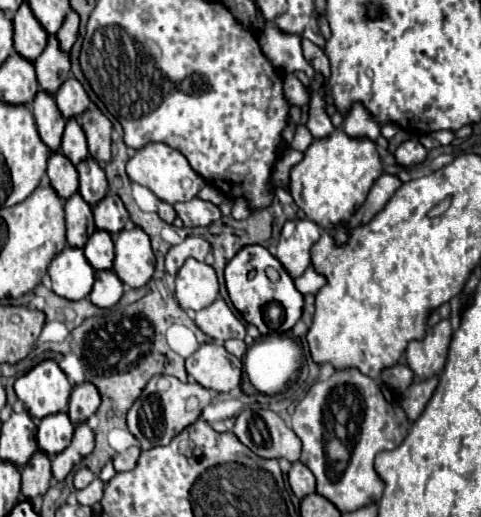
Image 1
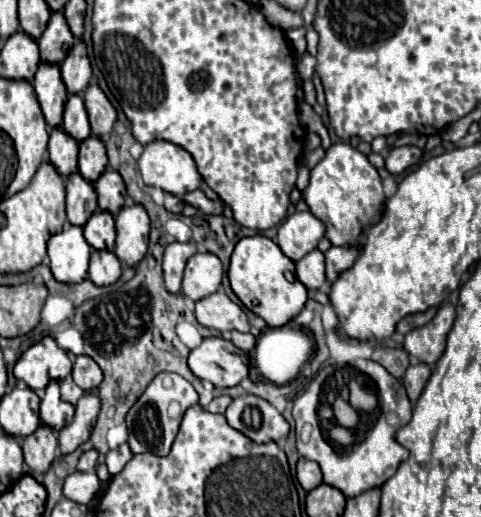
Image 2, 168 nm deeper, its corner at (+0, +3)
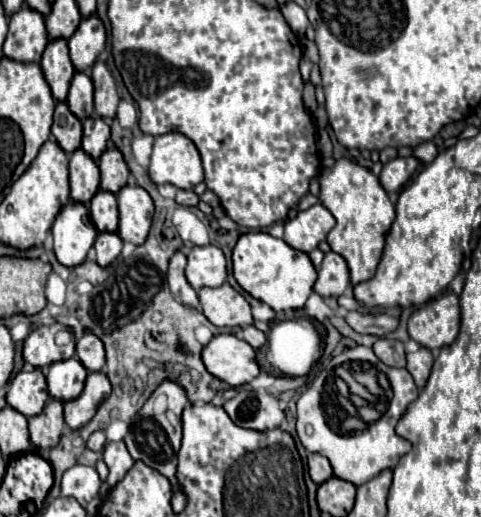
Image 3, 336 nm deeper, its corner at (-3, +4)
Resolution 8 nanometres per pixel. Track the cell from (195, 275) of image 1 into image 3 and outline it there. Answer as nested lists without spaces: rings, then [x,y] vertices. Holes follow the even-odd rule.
[[[214,245],[192,247],[186,265],[186,279],[196,291],[202,287],[220,287],[226,281],[224,253]]]

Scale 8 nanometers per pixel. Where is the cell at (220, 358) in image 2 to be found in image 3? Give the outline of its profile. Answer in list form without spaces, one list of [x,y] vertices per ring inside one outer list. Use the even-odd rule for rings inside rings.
[[[228,333],[216,335],[202,349],[202,361],[210,375],[226,381],[230,387],[250,383],[260,373],[254,349]]]

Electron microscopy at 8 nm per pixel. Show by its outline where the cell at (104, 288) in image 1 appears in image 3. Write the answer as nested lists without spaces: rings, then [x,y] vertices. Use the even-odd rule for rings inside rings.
[[[98,233],[96,241],[94,241],[94,249],[96,249],[96,263],[100,267],[108,267],[120,253],[122,253],[122,239],[116,233]]]

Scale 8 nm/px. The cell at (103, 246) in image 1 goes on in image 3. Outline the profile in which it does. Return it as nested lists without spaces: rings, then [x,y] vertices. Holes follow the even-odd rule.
[[[98,191],[94,199],[88,203],[90,217],[98,233],[116,233],[118,231],[118,205],[116,195]]]

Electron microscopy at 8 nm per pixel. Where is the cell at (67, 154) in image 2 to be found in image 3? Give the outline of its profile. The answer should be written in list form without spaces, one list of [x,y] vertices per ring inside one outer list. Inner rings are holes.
[[[58,103],[54,111],[54,125],[52,125],[54,141],[62,147],[64,153],[74,153],[80,149],[82,141],[82,123],[76,115],[70,113],[66,103]]]

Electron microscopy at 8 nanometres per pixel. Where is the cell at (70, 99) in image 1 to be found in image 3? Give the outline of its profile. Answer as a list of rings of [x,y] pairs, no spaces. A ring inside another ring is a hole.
[[[92,15],[88,19],[84,19],[76,33],[68,39],[68,47],[70,47],[70,59],[74,63],[76,71],[90,71],[92,65],[96,63],[98,55],[102,53],[106,43],[106,31],[102,21]]]

